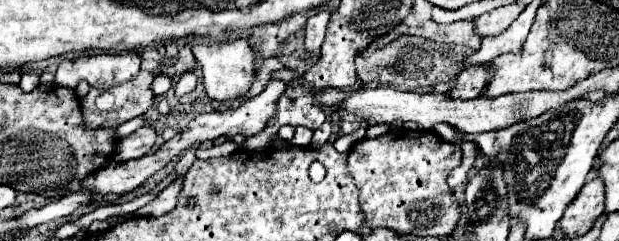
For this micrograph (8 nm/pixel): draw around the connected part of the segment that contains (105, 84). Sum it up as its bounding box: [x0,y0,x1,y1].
[55,54,141,88]

